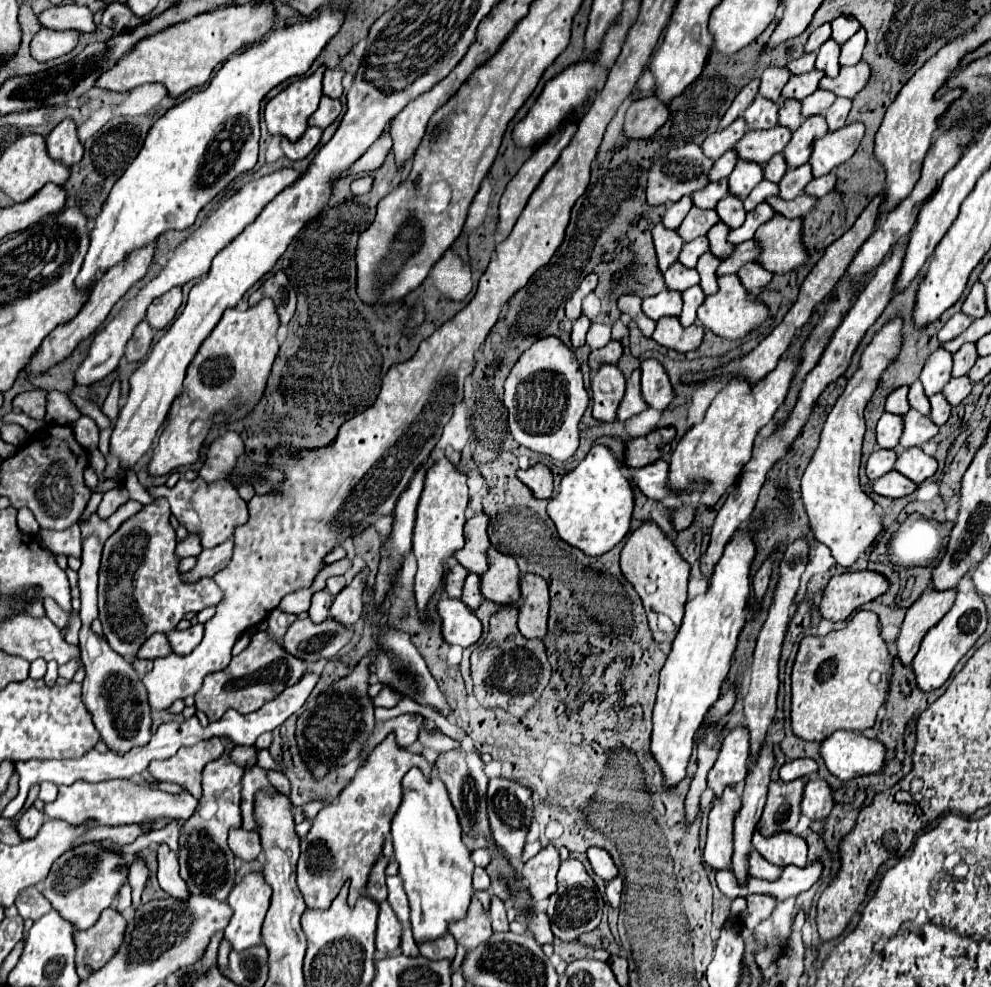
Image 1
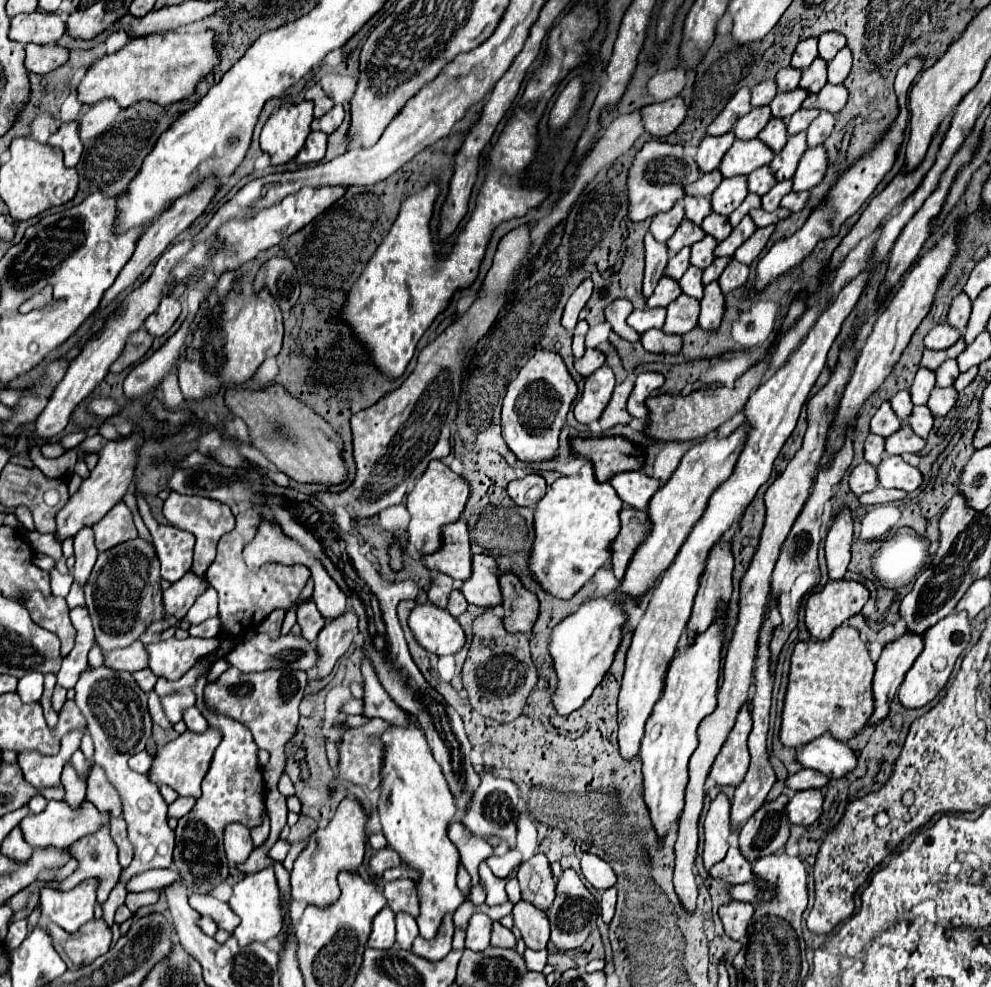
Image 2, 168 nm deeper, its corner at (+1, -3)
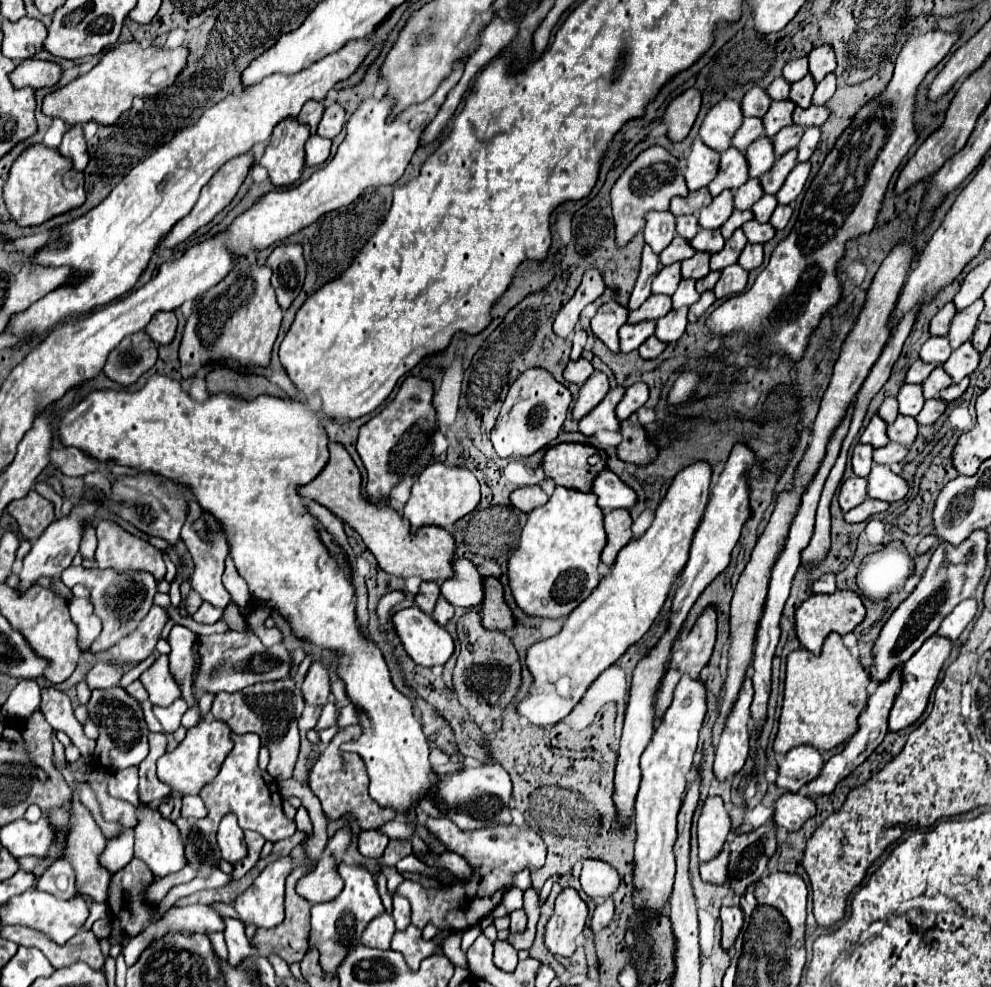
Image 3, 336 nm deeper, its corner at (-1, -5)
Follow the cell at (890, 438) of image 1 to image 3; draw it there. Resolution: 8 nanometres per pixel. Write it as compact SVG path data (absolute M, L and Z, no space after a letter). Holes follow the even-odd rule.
M857 445L853 449L853 457L851 457L851 467L853 467L853 473L857 477L867 477L869 471L871 471L871 465L873 465L873 447L867 447L867 445Z

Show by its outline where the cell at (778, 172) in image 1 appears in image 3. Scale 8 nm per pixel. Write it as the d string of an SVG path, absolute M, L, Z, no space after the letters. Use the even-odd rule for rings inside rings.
M749 179L743 187L739 187L733 193L733 207L737 211L745 211L751 209L755 201L759 201L759 197L763 197L763 189L759 187L759 179Z

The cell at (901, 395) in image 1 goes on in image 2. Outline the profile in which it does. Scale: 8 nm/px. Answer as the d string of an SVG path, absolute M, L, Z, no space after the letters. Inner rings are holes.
M885 401L885 403L879 407L879 411L875 413L873 425L875 425L875 429L871 429L871 431L877 433L877 435L883 435L883 437L889 437L889 435L895 433L897 429L901 429L901 421L899 421L897 415L893 413L889 401Z

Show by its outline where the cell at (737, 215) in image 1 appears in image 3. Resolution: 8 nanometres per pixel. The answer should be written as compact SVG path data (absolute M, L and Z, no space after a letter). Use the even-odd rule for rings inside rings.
M715 229L715 231L699 231L699 233L689 241L689 245L691 245L695 251L717 253L719 249L723 249L725 239L721 237L721 231L719 231L719 229Z

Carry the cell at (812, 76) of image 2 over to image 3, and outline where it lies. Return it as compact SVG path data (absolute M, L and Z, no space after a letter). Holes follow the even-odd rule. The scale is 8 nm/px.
M805 75L801 81L791 85L789 91L789 99L797 105L797 107L809 107L811 105L811 91L815 91L815 83L811 83L811 75Z

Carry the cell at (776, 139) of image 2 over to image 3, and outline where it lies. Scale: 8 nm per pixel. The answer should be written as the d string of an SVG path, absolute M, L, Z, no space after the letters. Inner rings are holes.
M759 137L755 143L751 143L751 147L745 151L745 159L749 165L749 177L759 177L767 173L775 163L775 155L771 151L771 139Z

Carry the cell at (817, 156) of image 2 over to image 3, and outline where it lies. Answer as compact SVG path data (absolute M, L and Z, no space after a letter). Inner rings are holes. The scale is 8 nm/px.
M797 163L797 165L791 169L791 173L787 175L783 187L781 187L779 193L775 195L779 205L789 205L789 203L803 191L805 181L807 181L807 177L809 177L809 169L811 169L809 163Z

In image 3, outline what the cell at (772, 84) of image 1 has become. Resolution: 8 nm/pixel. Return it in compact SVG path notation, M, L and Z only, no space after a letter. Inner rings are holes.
M751 87L741 99L743 117L763 117L769 105L771 105L771 99L767 99L767 91L761 87Z

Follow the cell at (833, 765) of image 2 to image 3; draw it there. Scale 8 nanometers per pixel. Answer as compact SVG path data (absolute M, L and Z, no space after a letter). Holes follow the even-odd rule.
M799 745L793 747L789 753L777 757L777 767L779 769L777 769L775 785L785 791L797 793L803 785L807 785L819 775L819 771L823 769L823 759L815 747ZM799 773L805 773L805 777L795 781L795 775Z

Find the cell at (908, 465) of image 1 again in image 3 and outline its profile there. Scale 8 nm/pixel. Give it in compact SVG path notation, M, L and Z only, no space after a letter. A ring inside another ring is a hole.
M875 465L867 475L867 497L879 501L901 501L909 487L903 477L895 475L889 467Z

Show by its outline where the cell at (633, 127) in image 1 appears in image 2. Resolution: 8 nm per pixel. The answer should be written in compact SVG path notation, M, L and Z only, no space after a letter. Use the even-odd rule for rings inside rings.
M673 97L661 103L653 103L641 109L641 119L645 131L653 137L665 137L677 129L677 125L685 119L685 103L681 97Z

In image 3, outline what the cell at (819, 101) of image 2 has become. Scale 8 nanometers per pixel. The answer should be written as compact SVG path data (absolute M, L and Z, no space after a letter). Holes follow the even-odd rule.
M795 107L793 111L793 123L795 125L801 125L801 127L821 127L823 123L827 121L827 107L807 107L807 109L801 109L801 107Z

